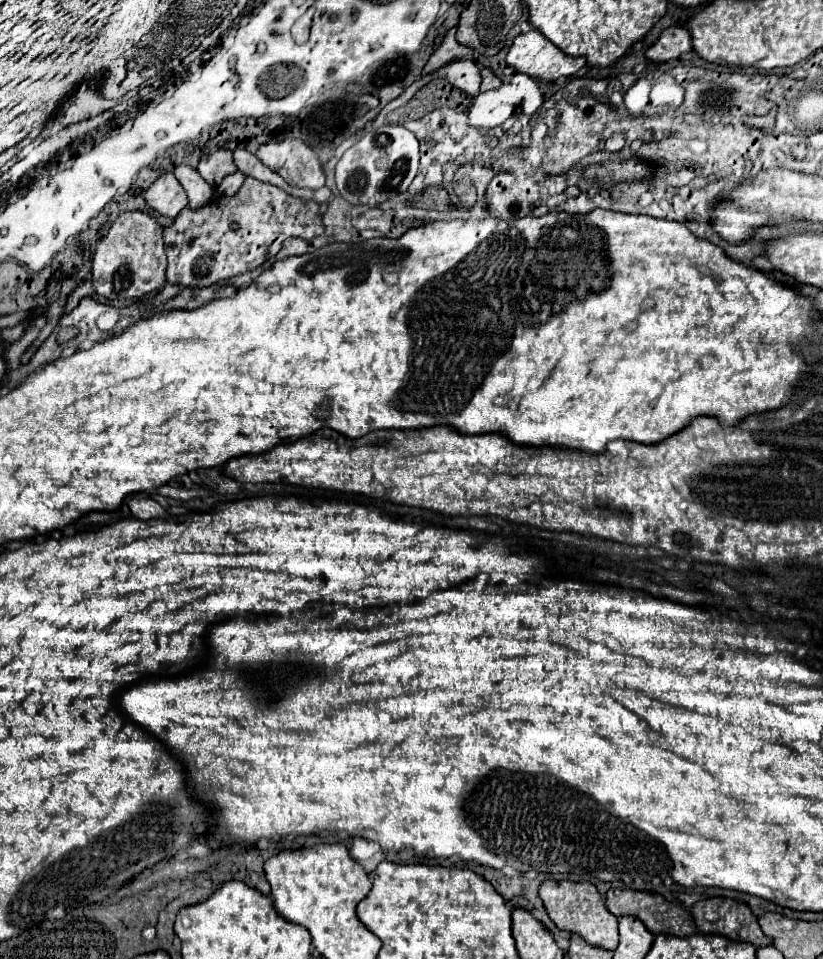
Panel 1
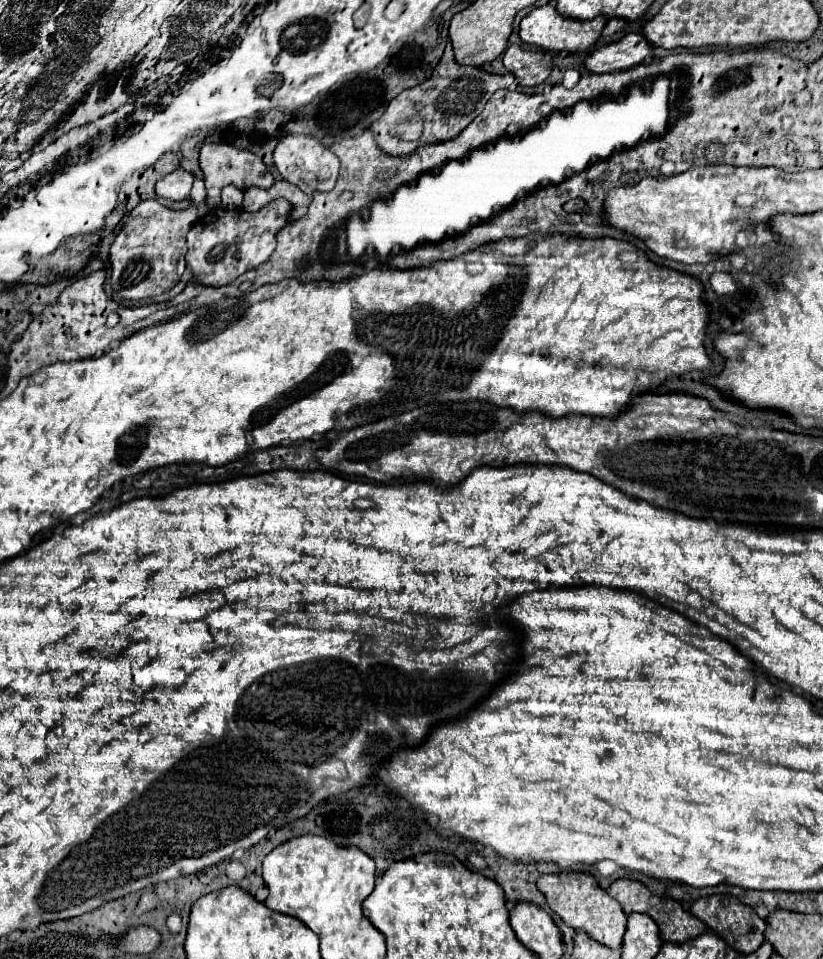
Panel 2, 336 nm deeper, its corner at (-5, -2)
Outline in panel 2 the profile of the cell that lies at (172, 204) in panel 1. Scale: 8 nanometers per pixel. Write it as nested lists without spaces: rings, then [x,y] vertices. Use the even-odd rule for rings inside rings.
[[[175,169],[157,181],[157,195],[171,201],[183,201],[189,197],[193,179],[195,177],[185,169]]]

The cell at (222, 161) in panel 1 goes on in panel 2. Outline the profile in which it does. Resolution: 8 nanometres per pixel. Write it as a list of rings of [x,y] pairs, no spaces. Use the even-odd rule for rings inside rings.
[[[205,143],[201,147],[201,155],[199,155],[199,165],[201,171],[205,175],[205,187],[207,187],[207,205],[209,207],[219,207],[221,205],[221,191],[227,185],[235,185],[237,189],[245,191],[249,187],[261,187],[261,189],[269,189],[273,187],[275,179],[269,173],[269,169],[265,167],[265,163],[251,151],[243,151],[237,149],[233,145],[227,143]]]

